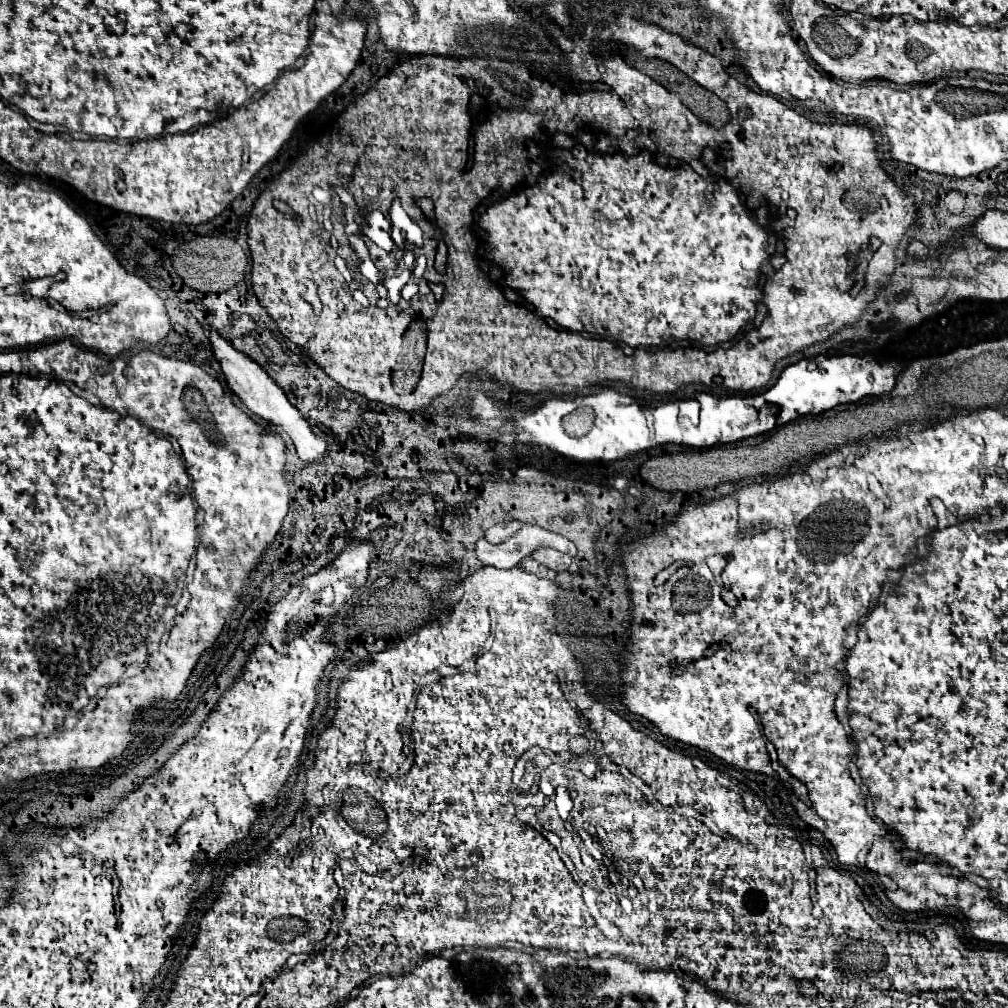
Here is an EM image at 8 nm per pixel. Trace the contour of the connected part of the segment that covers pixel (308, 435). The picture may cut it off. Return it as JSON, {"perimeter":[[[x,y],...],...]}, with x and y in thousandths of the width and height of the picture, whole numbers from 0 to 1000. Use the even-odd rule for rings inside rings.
{"perimeter":[[[208,327],[206,337],[208,337],[208,341],[210,341],[212,355],[218,359],[218,365],[220,365],[220,369],[222,369],[222,373],[224,373],[226,385],[238,395],[238,399],[240,399],[250,411],[258,413],[260,417],[270,419],[272,423],[278,423],[278,425],[292,437],[294,446],[296,446],[296,452],[298,452],[300,458],[304,458],[304,460],[319,458],[321,452],[325,450],[325,440],[310,429],[308,421],[306,421],[306,419],[300,415],[300,411],[288,401],[288,397],[284,395],[284,391],[280,389],[280,385],[264,371],[264,367],[262,367],[258,361],[254,361],[252,357],[248,357],[242,349],[230,345],[222,335],[216,333],[214,327]]]}

